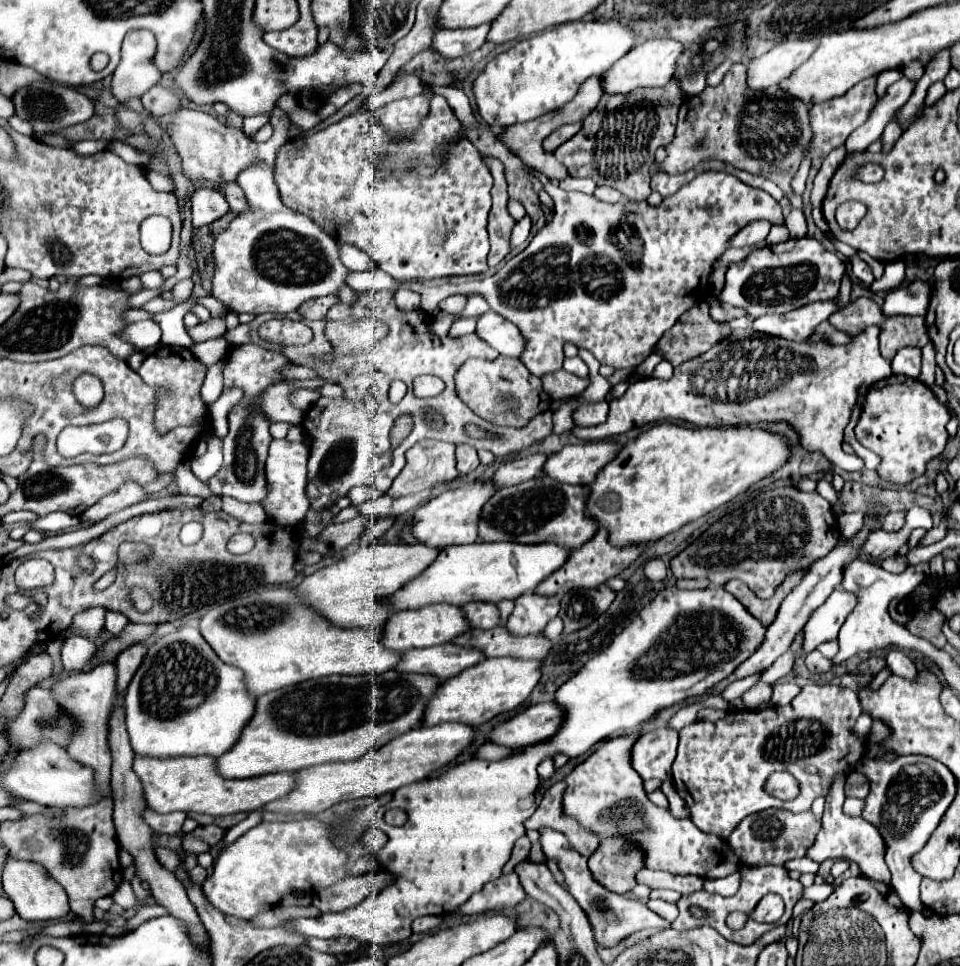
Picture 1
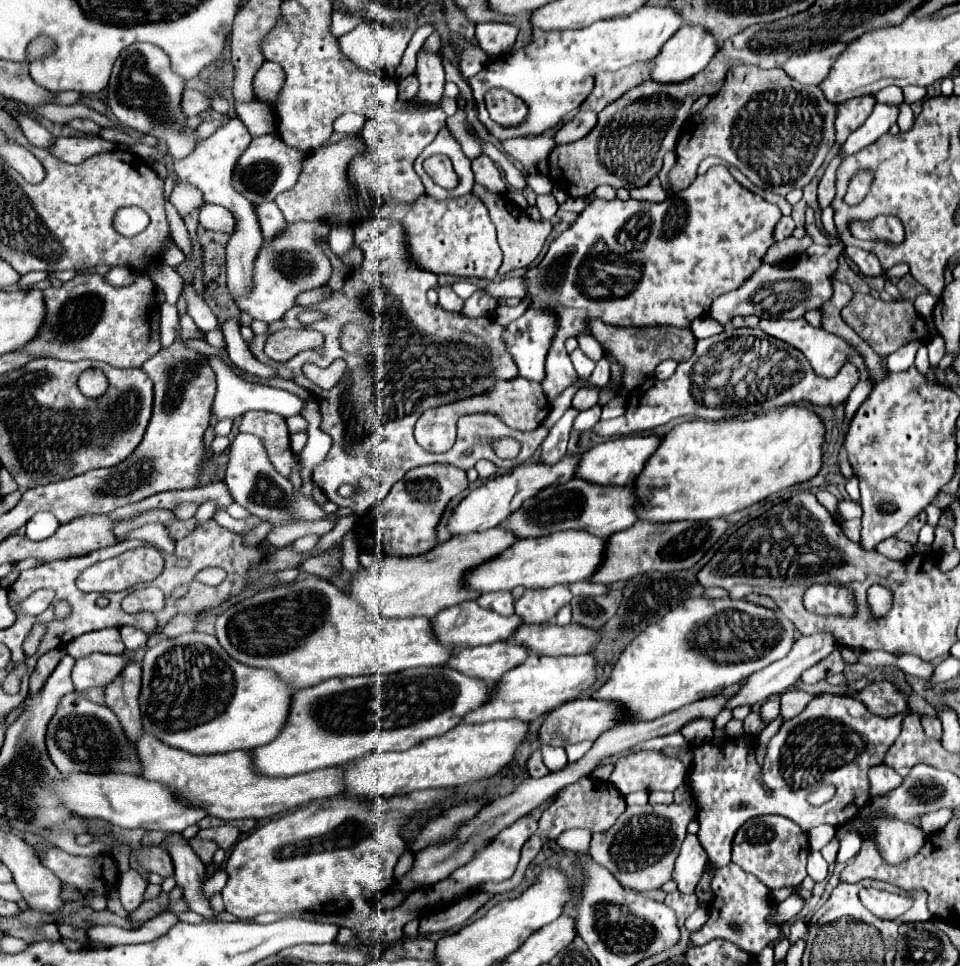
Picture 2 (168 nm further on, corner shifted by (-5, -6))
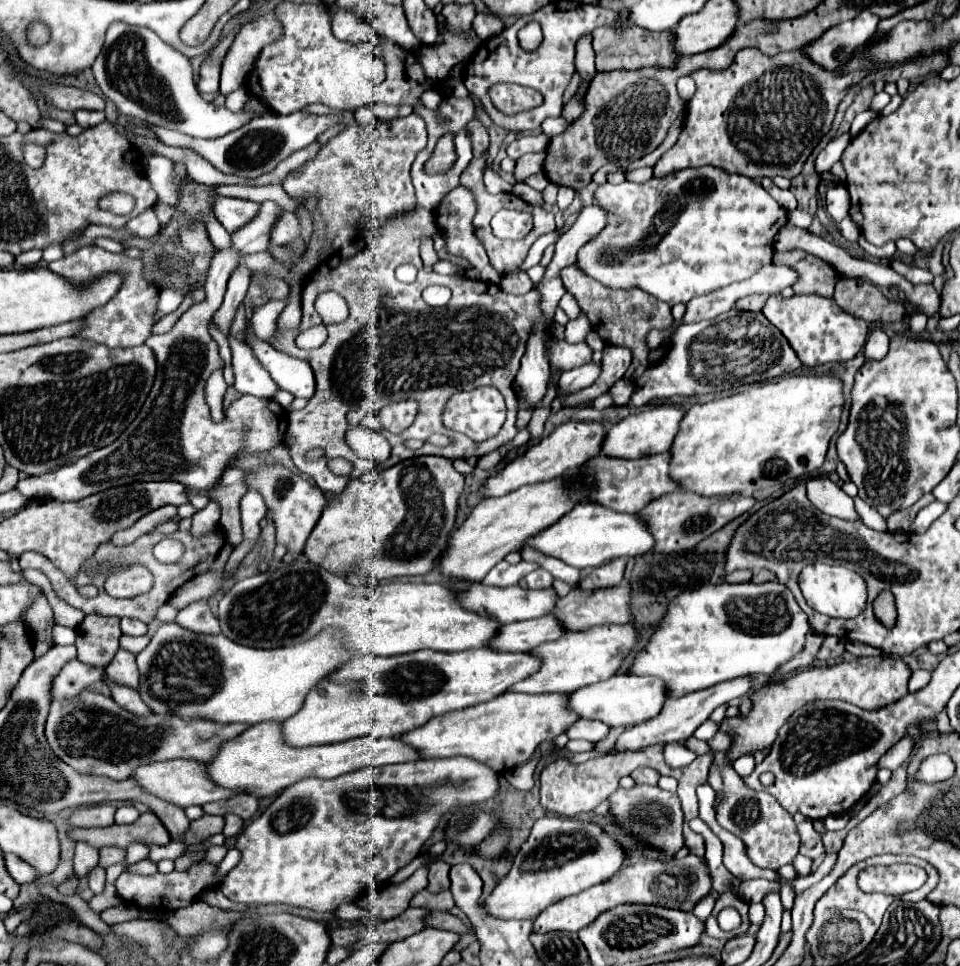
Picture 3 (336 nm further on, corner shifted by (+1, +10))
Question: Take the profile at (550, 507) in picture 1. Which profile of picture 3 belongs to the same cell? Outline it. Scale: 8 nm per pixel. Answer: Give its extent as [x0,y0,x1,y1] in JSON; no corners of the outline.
[586,452,680,512]

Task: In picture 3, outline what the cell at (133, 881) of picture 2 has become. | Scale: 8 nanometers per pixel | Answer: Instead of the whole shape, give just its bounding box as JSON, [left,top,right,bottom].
[114,862,218,912]

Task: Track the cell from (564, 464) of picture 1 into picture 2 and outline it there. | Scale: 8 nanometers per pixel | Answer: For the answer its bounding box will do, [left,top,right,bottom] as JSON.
[574,436,660,486]

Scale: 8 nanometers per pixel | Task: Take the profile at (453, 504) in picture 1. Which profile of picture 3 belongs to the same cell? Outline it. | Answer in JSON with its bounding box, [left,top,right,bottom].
[482,422,606,496]

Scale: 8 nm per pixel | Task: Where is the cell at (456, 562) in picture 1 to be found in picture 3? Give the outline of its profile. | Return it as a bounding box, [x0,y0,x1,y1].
[528,502,654,568]

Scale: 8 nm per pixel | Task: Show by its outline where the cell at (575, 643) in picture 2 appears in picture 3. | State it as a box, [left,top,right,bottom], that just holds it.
[554,586,632,630]

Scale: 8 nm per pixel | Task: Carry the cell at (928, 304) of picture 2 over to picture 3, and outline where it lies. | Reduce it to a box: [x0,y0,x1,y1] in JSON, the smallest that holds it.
[890,258,932,284]

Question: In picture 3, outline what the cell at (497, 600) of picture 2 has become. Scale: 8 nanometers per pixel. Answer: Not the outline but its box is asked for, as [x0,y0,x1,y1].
[482,560,540,586]

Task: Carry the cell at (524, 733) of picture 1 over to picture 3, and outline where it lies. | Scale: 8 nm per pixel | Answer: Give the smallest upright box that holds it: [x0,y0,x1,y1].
[570,674,668,726]

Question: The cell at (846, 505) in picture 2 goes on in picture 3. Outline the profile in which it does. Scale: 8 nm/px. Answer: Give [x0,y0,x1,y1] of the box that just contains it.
[854,496,888,532]

